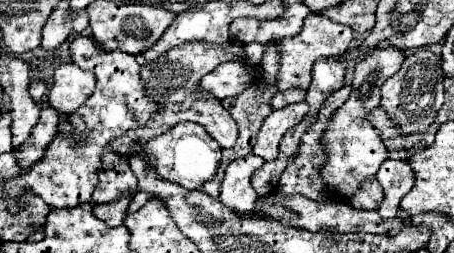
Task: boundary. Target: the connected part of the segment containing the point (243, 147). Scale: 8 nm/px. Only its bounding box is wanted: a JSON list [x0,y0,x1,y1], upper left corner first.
[219,44,279,174]

